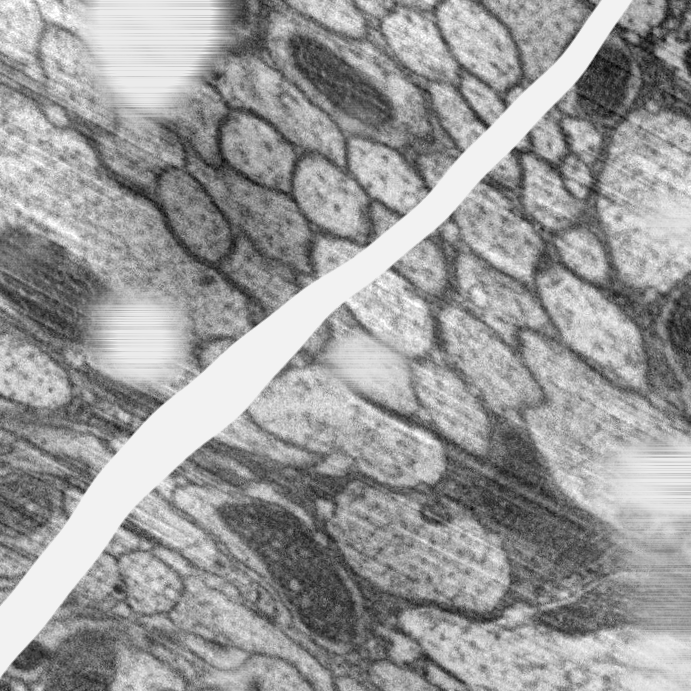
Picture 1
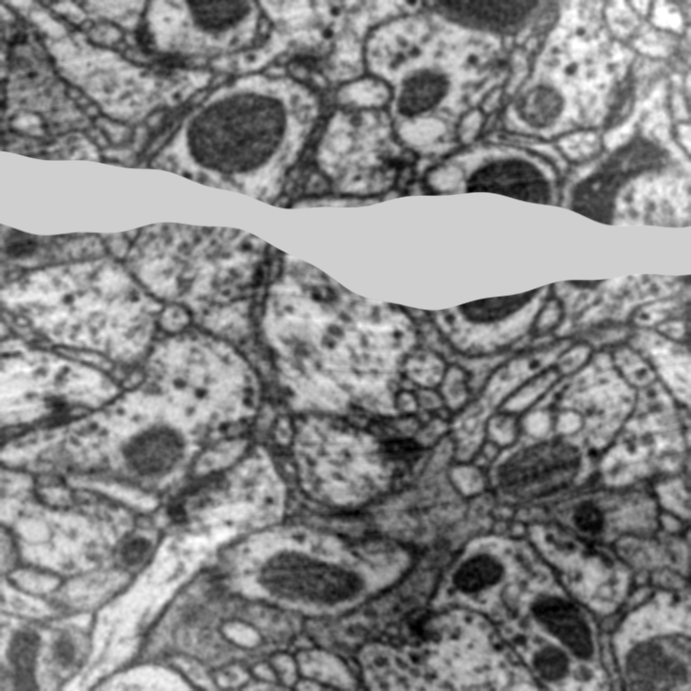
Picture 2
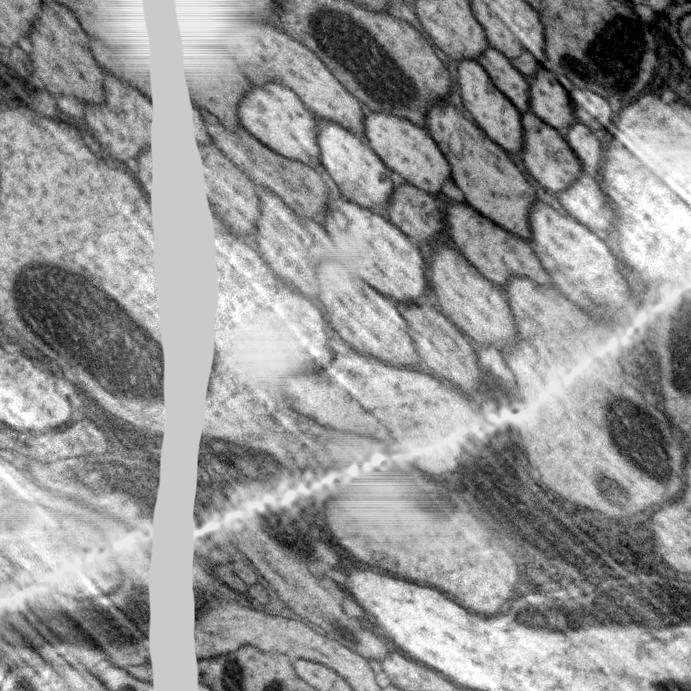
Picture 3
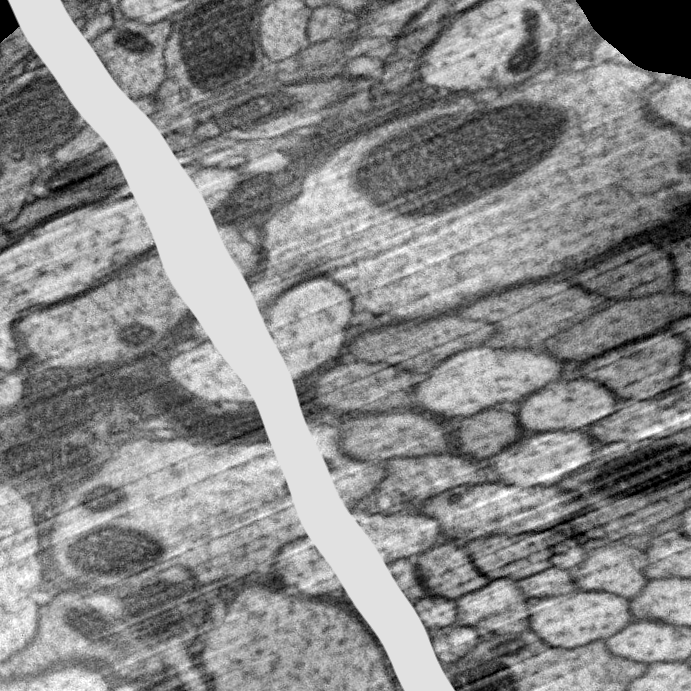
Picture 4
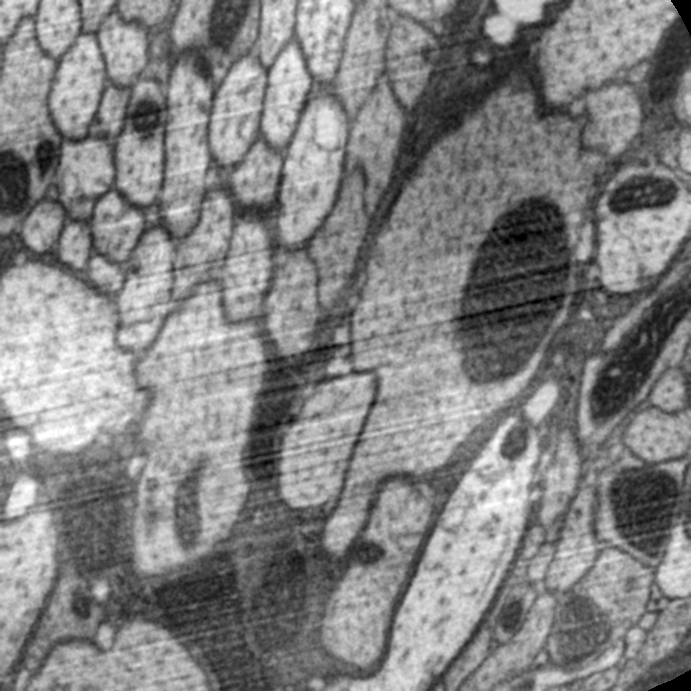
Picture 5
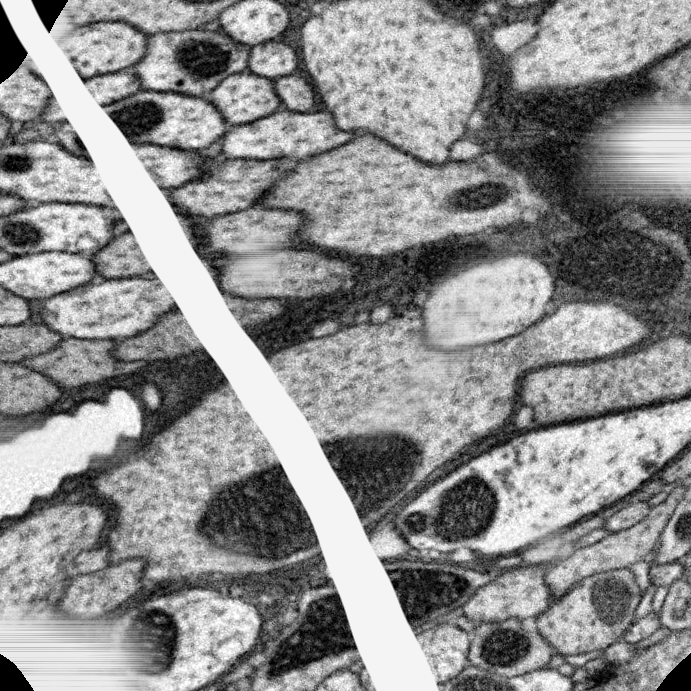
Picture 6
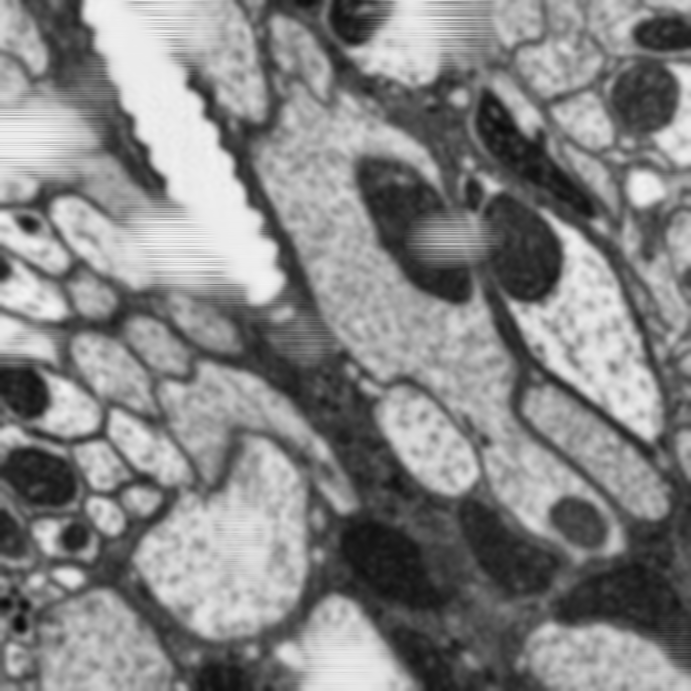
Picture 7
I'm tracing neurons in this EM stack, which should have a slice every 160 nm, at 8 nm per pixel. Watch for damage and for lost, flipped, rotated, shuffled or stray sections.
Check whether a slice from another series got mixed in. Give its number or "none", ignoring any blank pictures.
2

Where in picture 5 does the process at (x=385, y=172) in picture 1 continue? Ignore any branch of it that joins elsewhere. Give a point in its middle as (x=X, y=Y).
(x=234, y=126)

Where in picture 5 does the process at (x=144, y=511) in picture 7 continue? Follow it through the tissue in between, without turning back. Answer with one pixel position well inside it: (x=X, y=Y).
(x=108, y=277)

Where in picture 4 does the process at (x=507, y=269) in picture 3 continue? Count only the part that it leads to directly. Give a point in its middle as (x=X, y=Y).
(x=407, y=483)

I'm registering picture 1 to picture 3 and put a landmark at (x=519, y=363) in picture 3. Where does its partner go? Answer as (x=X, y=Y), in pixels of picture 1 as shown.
(x=503, y=385)

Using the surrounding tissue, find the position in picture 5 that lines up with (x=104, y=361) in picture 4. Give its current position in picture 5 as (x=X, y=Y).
(x=332, y=570)

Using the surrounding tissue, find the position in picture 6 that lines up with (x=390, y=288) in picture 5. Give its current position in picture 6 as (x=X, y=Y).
(x=305, y=373)

